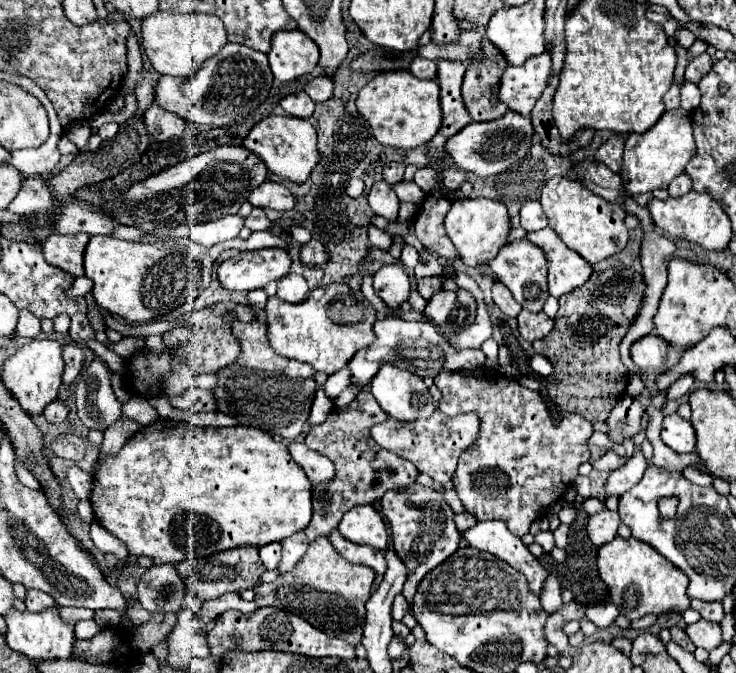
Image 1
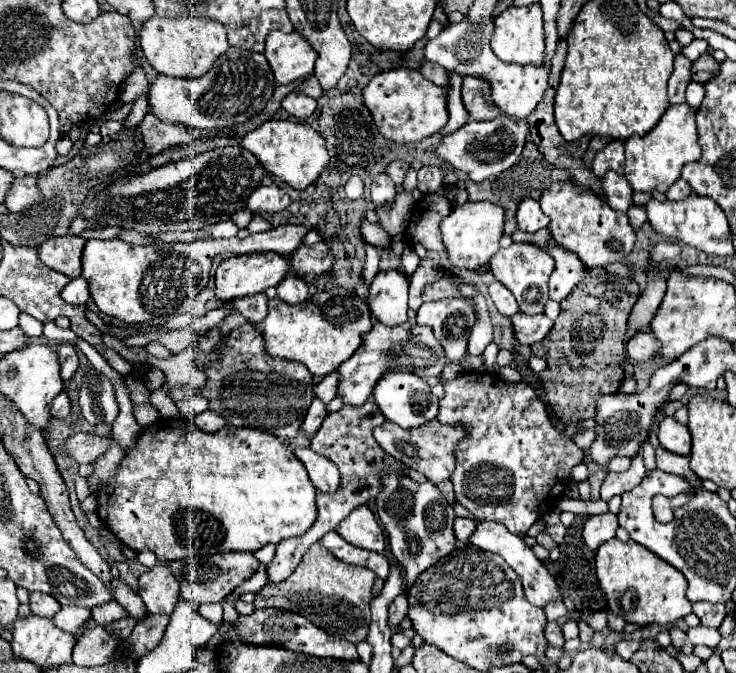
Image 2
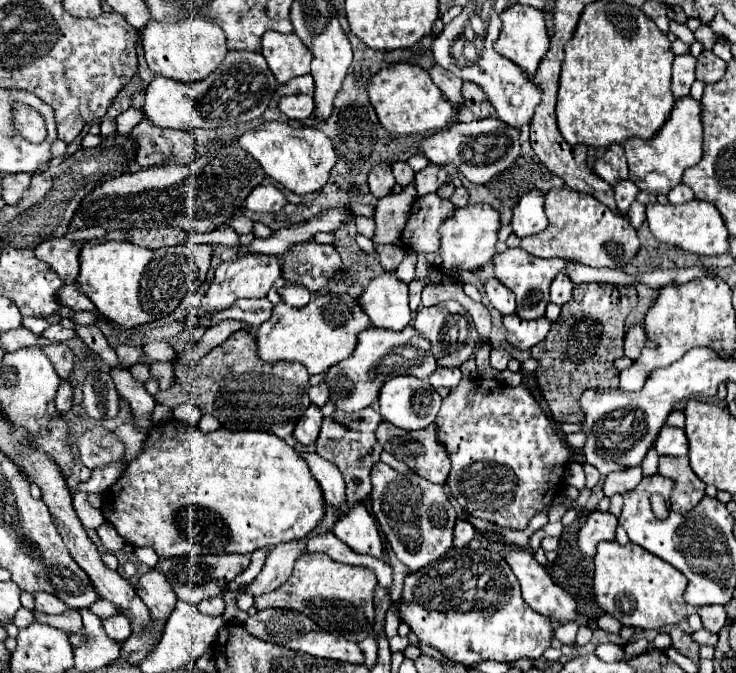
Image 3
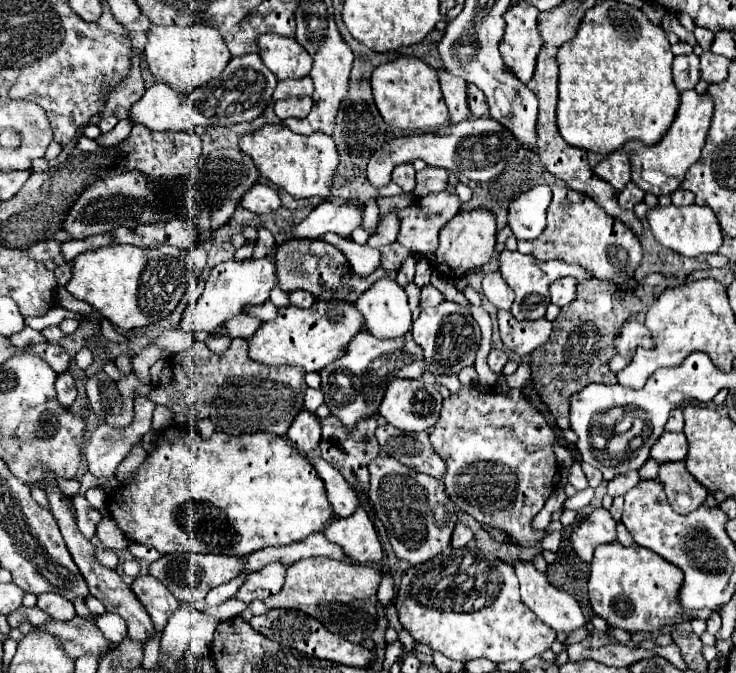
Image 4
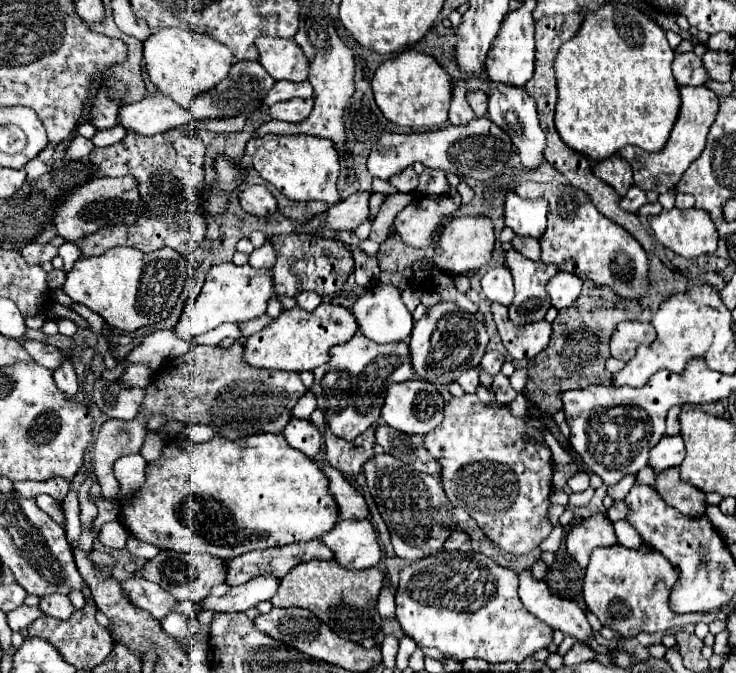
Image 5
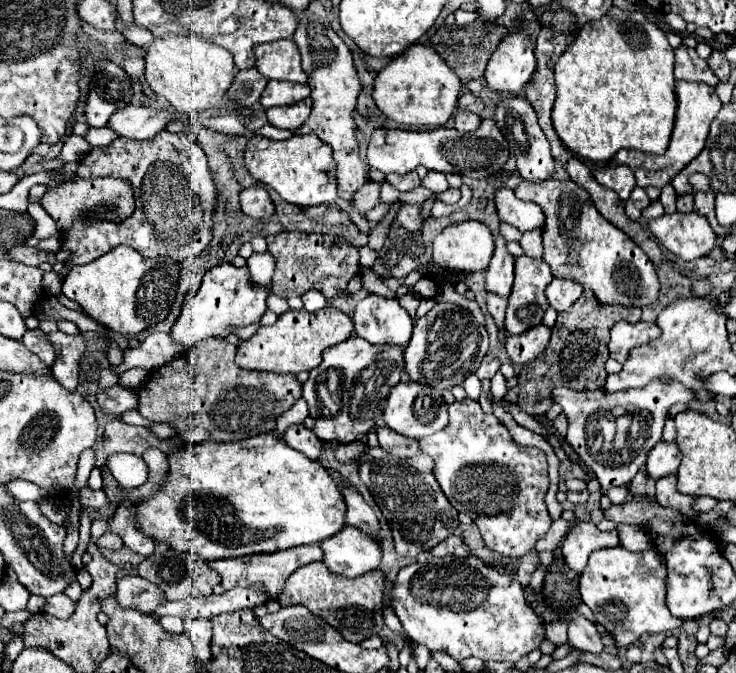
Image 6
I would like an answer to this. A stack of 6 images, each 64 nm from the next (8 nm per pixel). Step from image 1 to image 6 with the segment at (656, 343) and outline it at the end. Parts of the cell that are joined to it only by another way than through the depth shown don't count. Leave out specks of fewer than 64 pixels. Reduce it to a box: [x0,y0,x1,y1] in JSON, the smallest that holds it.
[608,321,661,362]

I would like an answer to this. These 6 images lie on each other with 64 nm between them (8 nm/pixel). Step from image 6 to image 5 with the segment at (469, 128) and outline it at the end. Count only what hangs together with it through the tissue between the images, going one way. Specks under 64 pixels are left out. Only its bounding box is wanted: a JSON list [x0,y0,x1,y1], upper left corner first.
[450,80,476,126]

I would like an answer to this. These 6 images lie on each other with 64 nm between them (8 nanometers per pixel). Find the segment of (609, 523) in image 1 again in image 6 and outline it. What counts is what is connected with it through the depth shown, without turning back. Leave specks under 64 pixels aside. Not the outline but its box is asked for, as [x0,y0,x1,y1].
[562,522,620,574]

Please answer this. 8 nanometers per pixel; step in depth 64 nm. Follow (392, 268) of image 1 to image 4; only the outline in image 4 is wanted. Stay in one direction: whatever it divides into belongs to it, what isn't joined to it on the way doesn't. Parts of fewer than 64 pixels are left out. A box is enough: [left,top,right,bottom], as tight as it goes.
[354,278,412,340]

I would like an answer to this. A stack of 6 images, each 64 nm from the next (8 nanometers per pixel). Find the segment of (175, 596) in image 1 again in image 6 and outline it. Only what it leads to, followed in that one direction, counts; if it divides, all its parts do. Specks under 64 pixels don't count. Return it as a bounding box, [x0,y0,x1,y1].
[114,574,166,614]

